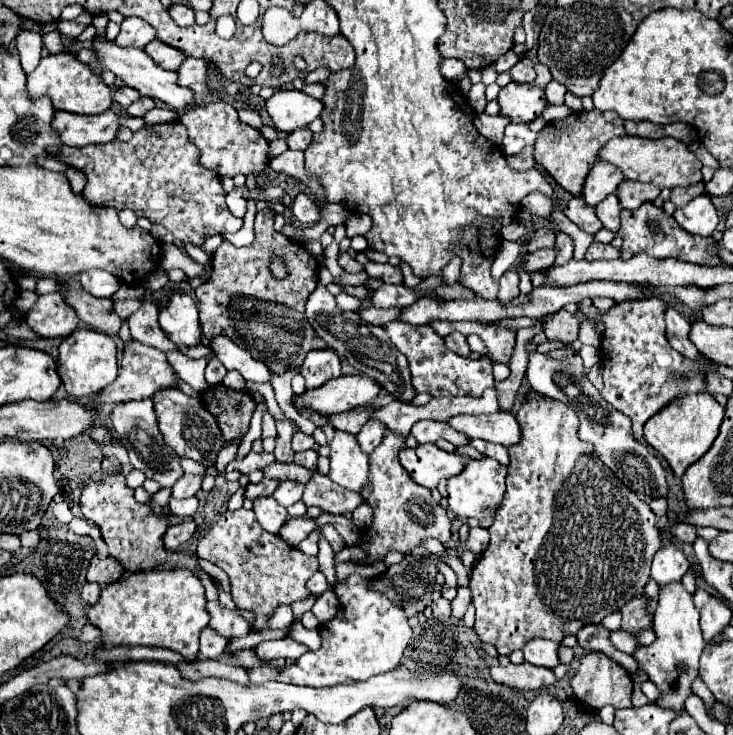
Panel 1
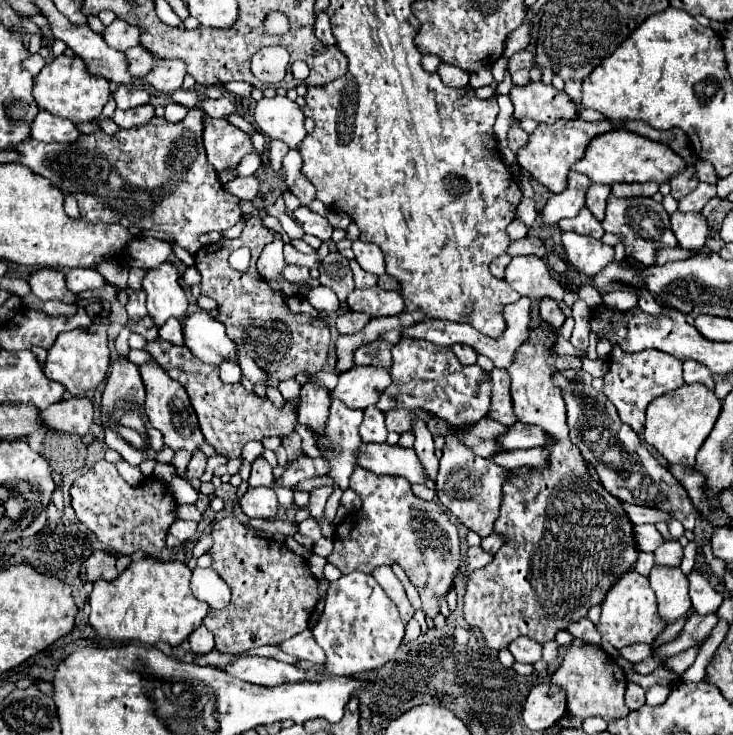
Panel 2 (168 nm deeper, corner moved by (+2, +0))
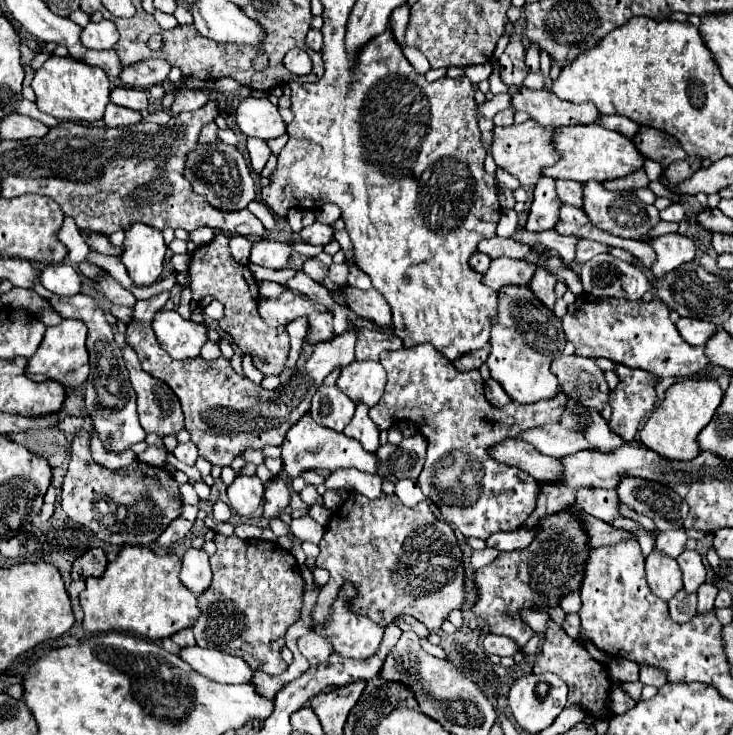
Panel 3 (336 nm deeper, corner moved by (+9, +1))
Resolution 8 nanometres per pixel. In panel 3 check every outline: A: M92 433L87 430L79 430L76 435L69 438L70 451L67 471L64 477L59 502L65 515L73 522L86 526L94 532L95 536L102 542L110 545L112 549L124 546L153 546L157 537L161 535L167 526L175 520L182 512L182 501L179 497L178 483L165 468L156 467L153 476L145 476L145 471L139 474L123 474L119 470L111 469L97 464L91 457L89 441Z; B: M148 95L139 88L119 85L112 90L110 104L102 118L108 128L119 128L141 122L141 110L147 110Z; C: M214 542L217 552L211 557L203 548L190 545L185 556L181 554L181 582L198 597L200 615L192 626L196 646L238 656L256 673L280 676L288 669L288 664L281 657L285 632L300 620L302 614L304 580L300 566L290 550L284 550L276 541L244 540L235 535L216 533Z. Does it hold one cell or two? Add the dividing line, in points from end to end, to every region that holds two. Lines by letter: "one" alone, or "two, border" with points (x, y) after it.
A: one
B: two, border (110, 102), (112, 101), (117, 105), (140, 112)
C: two, border (210, 557), (208, 564), (212, 574), (211, 582), (198, 597)

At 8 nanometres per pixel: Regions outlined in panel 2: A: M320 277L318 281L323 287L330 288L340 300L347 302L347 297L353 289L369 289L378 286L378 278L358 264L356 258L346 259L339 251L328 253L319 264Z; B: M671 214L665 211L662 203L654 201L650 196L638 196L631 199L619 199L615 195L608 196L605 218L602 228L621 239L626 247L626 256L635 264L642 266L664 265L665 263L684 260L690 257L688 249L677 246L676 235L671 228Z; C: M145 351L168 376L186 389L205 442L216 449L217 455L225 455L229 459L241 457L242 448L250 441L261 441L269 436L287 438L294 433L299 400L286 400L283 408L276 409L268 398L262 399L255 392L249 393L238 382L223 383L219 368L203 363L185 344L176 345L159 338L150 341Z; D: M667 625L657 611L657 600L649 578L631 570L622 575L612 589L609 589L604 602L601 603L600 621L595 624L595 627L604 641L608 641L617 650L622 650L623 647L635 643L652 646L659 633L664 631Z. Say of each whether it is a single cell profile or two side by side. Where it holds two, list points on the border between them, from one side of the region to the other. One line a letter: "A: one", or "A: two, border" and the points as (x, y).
A: two, border (349, 260), (349, 269), (352, 273), (355, 288)
B: two, border (676, 247), (661, 248), (657, 252), (655, 263)
C: one
D: one

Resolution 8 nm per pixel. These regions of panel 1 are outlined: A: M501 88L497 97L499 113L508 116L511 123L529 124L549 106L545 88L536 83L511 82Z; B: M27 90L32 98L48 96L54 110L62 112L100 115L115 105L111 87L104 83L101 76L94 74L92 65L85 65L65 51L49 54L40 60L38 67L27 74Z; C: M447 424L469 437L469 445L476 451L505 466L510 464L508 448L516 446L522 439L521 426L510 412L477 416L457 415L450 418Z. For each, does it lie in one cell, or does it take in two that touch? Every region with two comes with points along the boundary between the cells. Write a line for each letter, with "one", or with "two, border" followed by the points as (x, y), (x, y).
A: one
B: one
C: two, border (470, 439), (483, 439), (490, 443), (503, 444), (507, 448)

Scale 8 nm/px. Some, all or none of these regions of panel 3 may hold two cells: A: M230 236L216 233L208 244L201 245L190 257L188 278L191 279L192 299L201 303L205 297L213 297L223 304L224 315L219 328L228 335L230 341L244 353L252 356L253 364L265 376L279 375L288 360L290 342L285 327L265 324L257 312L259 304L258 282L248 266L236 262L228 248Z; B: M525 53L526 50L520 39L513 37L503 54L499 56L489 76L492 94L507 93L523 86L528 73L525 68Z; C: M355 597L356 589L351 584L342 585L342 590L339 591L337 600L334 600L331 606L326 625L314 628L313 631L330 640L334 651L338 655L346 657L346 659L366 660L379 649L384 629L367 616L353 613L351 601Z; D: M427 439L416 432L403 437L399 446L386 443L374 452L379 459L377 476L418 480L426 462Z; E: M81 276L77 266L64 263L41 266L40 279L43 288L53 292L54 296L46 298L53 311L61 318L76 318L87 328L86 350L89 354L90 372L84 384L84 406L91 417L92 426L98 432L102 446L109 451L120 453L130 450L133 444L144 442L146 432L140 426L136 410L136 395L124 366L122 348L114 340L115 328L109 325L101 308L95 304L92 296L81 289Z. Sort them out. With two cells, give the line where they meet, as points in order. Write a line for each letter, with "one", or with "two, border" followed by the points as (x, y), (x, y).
A: one
B: two, border (496, 64), (499, 68), (500, 79), (511, 89)
C: one
D: one
E: two, border (81, 291), (69, 296), (54, 295)

